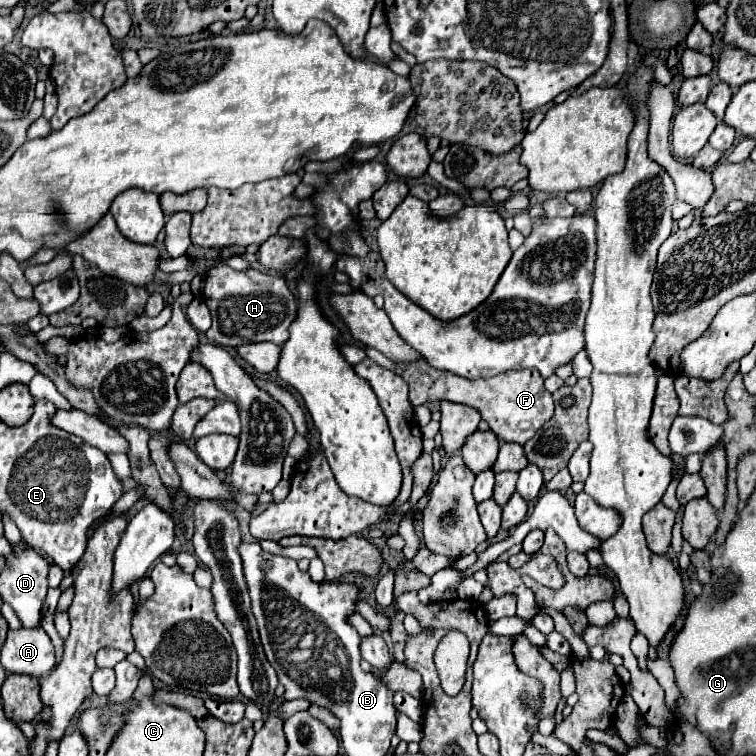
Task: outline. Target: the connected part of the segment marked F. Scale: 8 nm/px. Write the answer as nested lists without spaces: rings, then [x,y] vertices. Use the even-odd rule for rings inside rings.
[[[366,349],[366,353],[380,367],[386,367],[386,369],[404,377],[404,381],[410,387],[410,403],[414,407],[428,403],[428,401],[440,401],[440,399],[476,407],[482,413],[482,419],[488,421],[490,429],[504,441],[524,445],[554,415],[552,393],[546,391],[542,375],[534,369],[510,371],[510,373],[500,373],[500,375],[490,377],[490,379],[470,381],[470,379],[458,377],[456,373],[450,373],[450,371],[442,371],[442,369],[438,371],[432,365],[428,365],[424,359],[414,361],[414,363],[392,363],[380,351]]]

